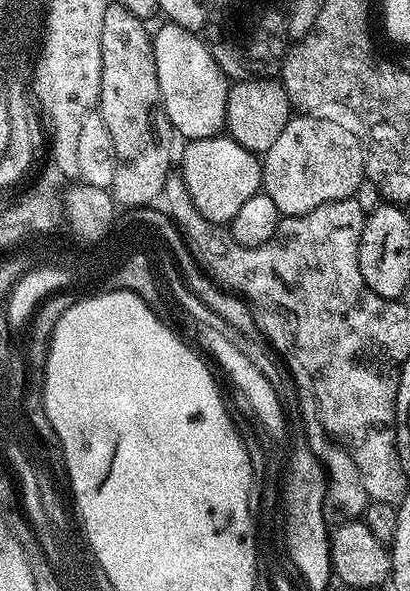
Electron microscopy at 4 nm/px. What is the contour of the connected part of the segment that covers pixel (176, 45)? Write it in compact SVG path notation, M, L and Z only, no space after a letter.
M167 22L153 34L153 56L157 64L157 84L161 88L163 107L171 121L171 128L180 139L213 138L224 133L227 124L227 92L229 78L223 75L211 50L199 39L198 33L186 30L175 22Z

